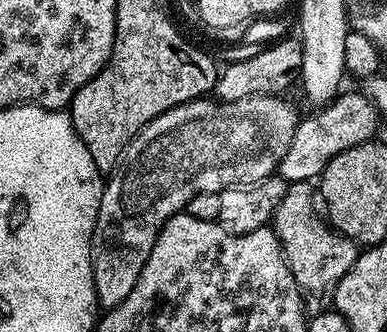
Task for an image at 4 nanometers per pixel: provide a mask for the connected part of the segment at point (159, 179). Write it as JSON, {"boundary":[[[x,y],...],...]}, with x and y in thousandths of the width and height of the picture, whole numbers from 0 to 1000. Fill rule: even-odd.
{"boundary":[[[532,289],[504,295],[496,307],[481,307],[470,319],[444,325],[434,337],[424,337],[413,349],[395,355],[326,437],[313,476],[305,479],[305,497],[295,503],[289,521],[271,539],[264,563],[264,611],[258,614],[258,639],[248,651],[248,675],[243,678],[243,723],[233,732],[233,777],[243,786],[243,864],[248,867],[248,892],[253,895],[253,922],[266,937],[279,937],[292,922],[305,922],[320,904],[320,892],[331,892],[331,880],[341,880],[341,867],[351,867],[351,843],[362,843],[362,819],[372,807],[382,771],[393,771],[393,735],[403,735],[419,681],[450,645],[473,642],[481,627],[481,608],[496,602],[496,590],[506,590],[517,578],[571,584],[574,575],[589,569],[594,560],[651,560],[661,548],[680,548],[711,521],[718,485],[734,470],[734,458],[744,452],[744,434],[755,428],[760,392],[775,364],[773,346],[760,346],[757,331],[729,310],[729,301],[718,289],[669,289],[661,295],[633,295],[610,307],[568,310]]]}

